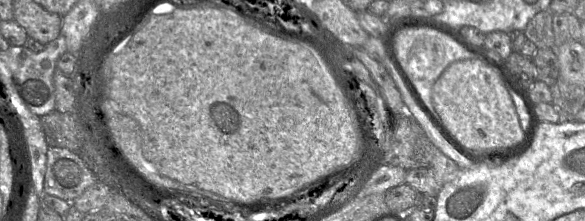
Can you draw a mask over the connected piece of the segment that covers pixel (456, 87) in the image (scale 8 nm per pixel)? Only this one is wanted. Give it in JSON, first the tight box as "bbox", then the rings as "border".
{"bbox":[432,59,525,158],"border":[[[465,59],[450,64],[432,87],[435,114],[454,138],[481,158],[517,149],[525,134],[514,103],[497,73],[481,60]]]}

